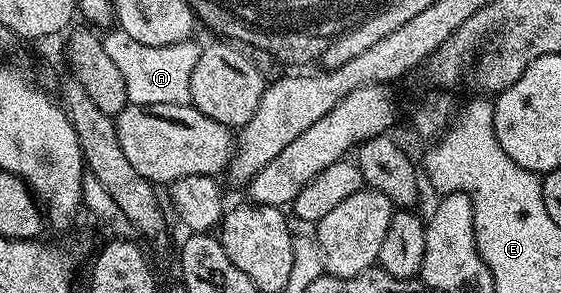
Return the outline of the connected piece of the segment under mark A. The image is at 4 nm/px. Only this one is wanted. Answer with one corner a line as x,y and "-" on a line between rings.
111,29
102,36
105,53
117,64
121,77
125,77
125,93
128,103
137,105
185,105
190,103
189,77
193,77
193,65
197,65
200,44
194,41
161,45
143,45
120,29

